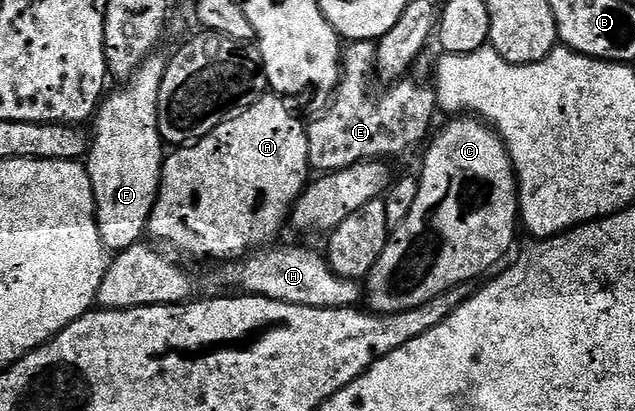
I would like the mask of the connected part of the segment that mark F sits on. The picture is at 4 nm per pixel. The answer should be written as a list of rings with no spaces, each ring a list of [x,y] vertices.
[[[154,53],[137,69],[135,75],[123,84],[121,91],[116,91],[101,102],[95,116],[96,135],[91,136],[86,156],[86,166],[90,185],[96,202],[96,220],[98,233],[109,252],[119,253],[130,249],[130,245],[141,242],[145,238],[150,213],[156,204],[160,192],[160,178],[166,158],[166,144],[160,138],[158,129],[158,93],[162,85],[162,77],[168,68],[168,59]]]

